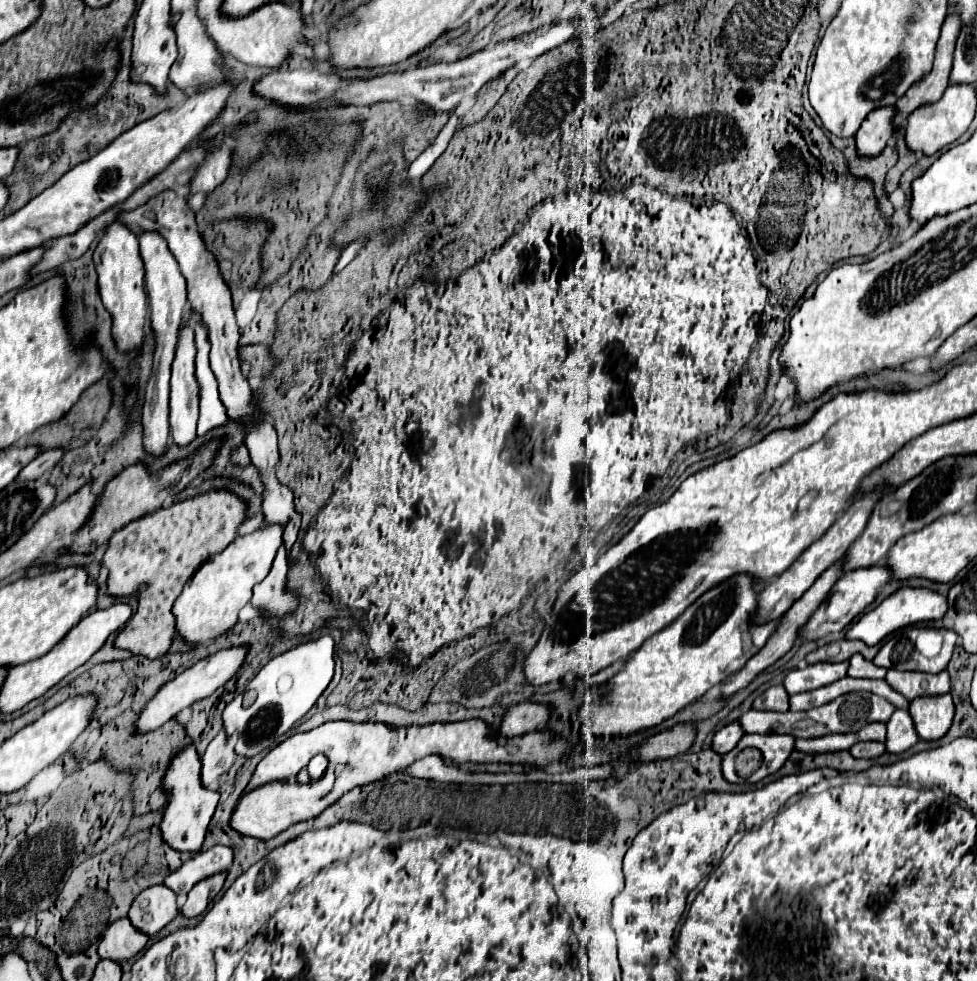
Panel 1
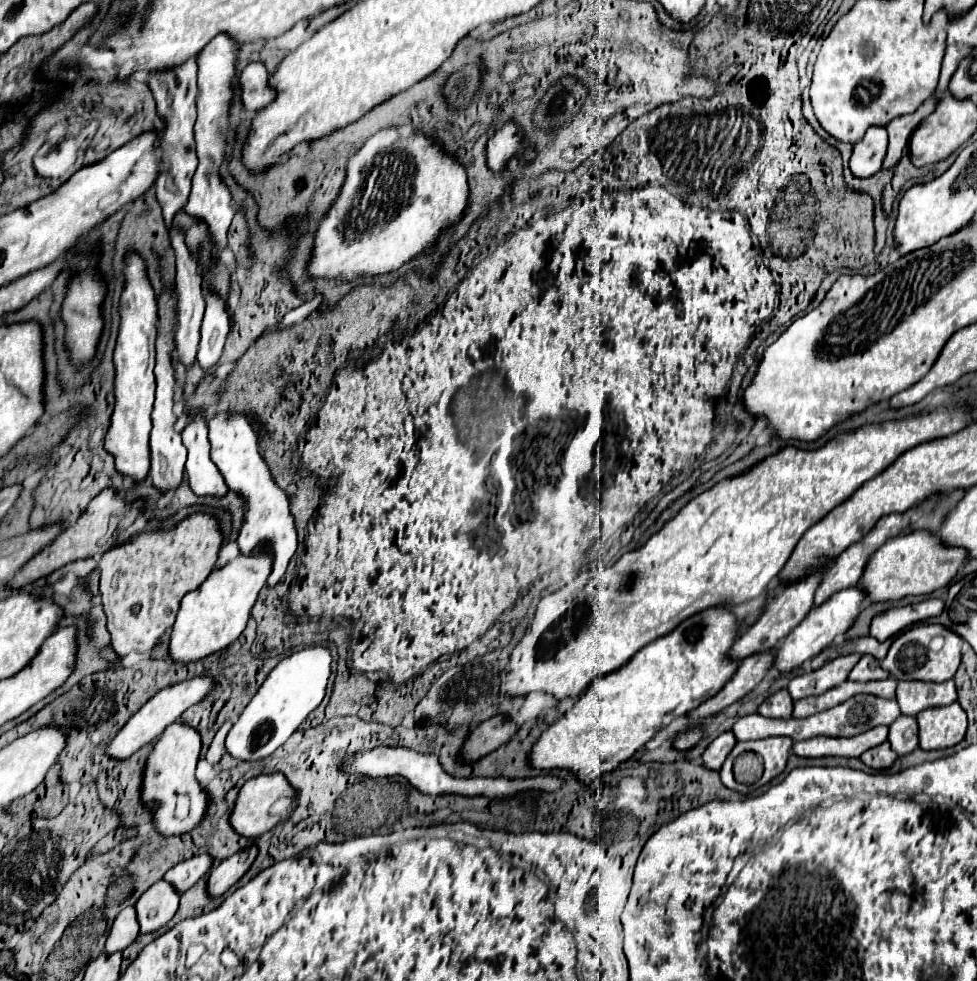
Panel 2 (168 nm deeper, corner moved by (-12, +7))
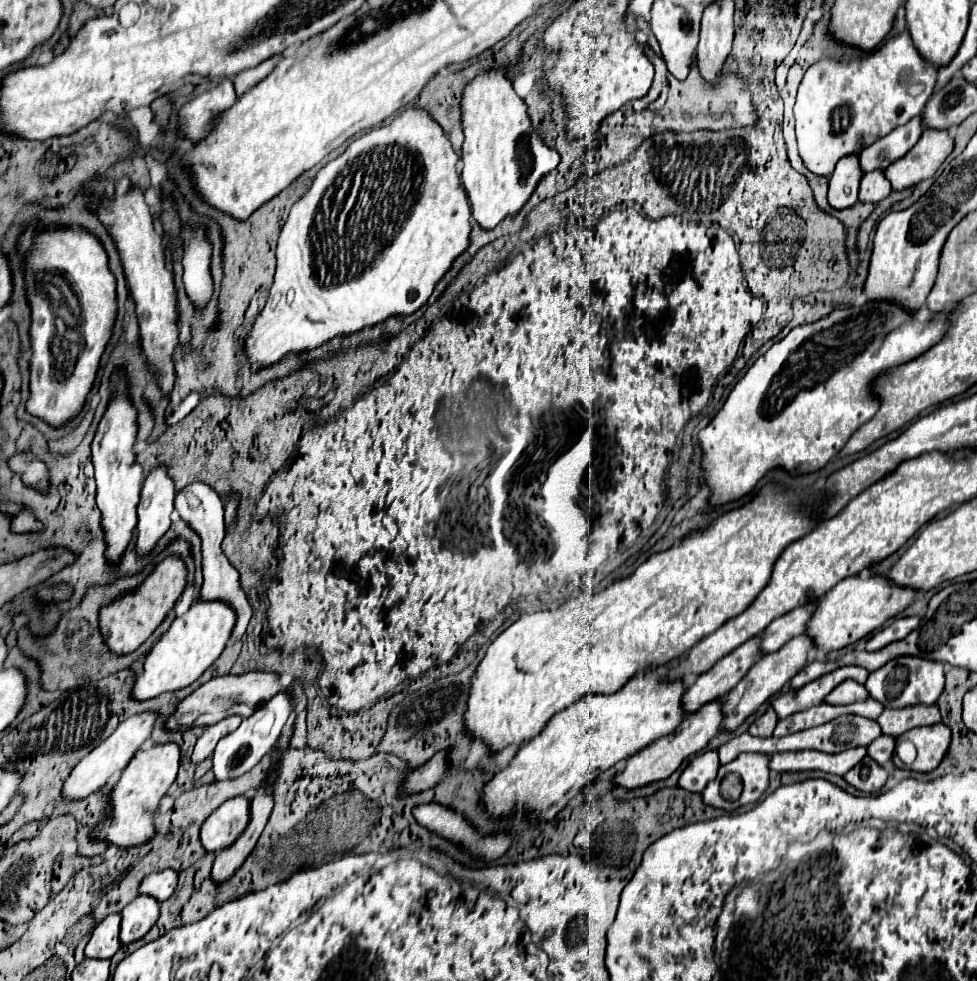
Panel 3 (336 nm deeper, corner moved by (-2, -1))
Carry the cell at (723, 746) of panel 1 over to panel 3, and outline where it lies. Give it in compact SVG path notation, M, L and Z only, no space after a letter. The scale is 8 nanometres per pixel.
M707 750L699 756L695 756L687 768L683 770L679 778L679 786L689 792L701 792L717 774L719 768L719 756L717 750Z

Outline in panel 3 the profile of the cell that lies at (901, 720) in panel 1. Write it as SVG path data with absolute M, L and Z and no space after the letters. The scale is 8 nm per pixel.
M881 734L875 742L871 742L871 746L867 746L867 754L881 766L891 764L891 758L895 754L895 738L887 738L885 734Z

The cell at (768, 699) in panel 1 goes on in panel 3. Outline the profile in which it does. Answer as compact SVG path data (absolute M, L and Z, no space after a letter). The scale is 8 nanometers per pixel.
M769 706L767 708L767 712L763 714L763 716L759 716L751 726L749 726L749 732L753 734L753 736L771 736L773 734L773 730L775 730L775 724L777 724L777 714L775 714L775 710Z

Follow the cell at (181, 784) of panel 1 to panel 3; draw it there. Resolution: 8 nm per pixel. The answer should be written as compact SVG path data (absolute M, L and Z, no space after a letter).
M175 742L155 744L147 750L139 750L129 762L129 766L123 770L119 782L113 786L111 792L113 818L99 824L93 836L107 840L109 844L115 846L139 846L149 842L155 836L153 818L157 814L159 802L175 782L177 770L179 770L179 746Z

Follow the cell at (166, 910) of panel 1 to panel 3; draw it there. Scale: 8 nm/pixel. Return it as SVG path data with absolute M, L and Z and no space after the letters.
M137 896L121 912L121 942L129 944L141 940L159 920L159 902L151 896Z

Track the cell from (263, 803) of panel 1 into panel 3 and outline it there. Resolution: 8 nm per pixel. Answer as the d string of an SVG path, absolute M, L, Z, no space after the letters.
M235 796L231 800L225 800L201 826L203 848L207 848L209 852L217 852L231 846L231 842L235 842L235 838L239 838L239 834L243 834L243 830L247 828L247 818L251 818L251 800L247 796Z

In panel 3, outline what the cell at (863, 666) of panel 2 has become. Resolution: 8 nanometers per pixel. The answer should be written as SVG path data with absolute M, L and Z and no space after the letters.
M843 680L825 700L829 704L851 704L857 700L867 700L867 688L855 680Z

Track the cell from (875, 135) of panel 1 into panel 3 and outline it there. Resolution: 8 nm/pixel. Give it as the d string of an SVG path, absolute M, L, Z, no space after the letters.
M859 154L841 158L829 178L829 204L833 208L847 208L857 202L859 182L863 170L859 170Z

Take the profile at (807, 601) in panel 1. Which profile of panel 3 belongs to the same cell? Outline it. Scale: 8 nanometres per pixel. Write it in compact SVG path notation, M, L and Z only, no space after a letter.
M719 698L719 702L709 702L707 706L701 706L695 714L685 716L681 726L673 734L667 734L667 736L651 742L647 748L643 748L635 756L631 756L625 770L619 770L615 774L615 784L623 786L623 788L637 788L637 786L645 786L649 782L663 780L663 778L671 776L687 756L703 750L707 746L707 742L719 732L721 724L723 724L723 708L721 706L723 704Z

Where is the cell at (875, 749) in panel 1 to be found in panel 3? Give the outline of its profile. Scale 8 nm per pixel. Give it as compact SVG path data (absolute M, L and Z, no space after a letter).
M863 758L859 764L855 764L845 776L843 776L849 784L853 784L857 790L863 792L877 792L885 786L887 780L887 770L875 762L871 762L871 758Z

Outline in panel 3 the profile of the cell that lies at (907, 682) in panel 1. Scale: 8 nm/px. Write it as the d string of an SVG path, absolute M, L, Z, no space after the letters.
M905 706L903 710L891 710L885 708L881 716L877 718L883 734L889 736L901 736L903 732L917 728L917 726L931 726L941 722L939 706Z

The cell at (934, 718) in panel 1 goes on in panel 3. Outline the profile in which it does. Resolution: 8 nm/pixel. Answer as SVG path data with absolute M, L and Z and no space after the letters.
M939 722L939 726L921 726L919 730L909 730L907 734L903 734L903 738L907 738L915 744L917 758L913 764L905 764L905 762L901 762L901 758L893 758L895 766L907 768L907 770L917 770L917 772L931 772L933 768L939 766L945 752L949 750L951 730L949 730L949 726Z

